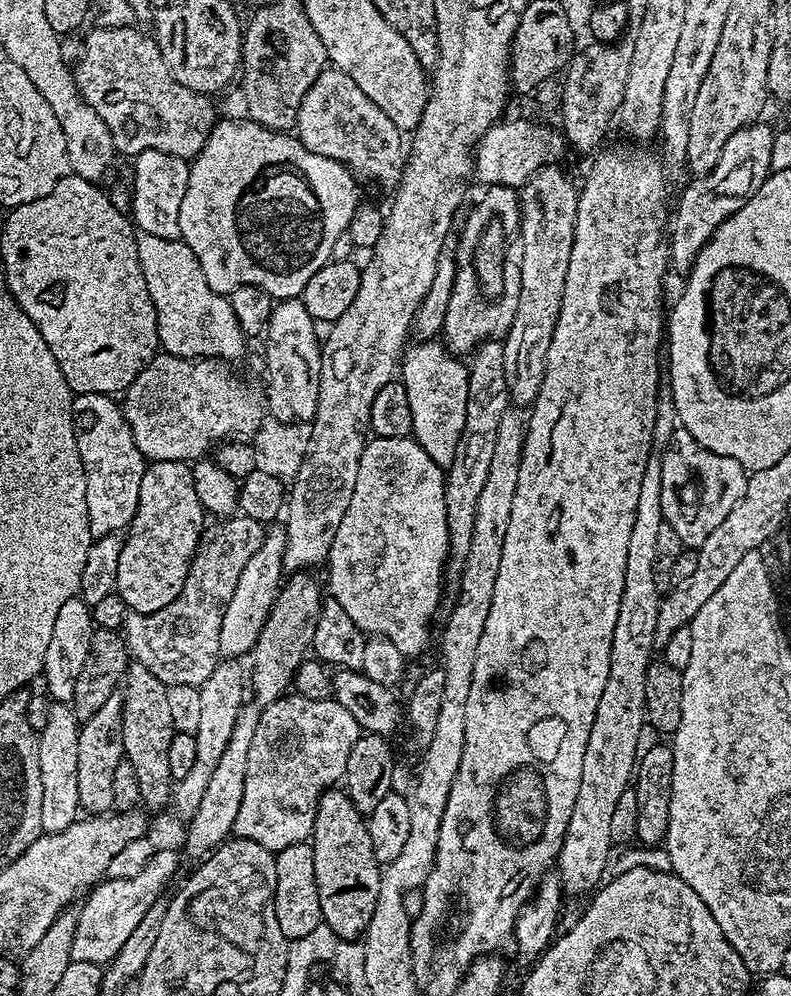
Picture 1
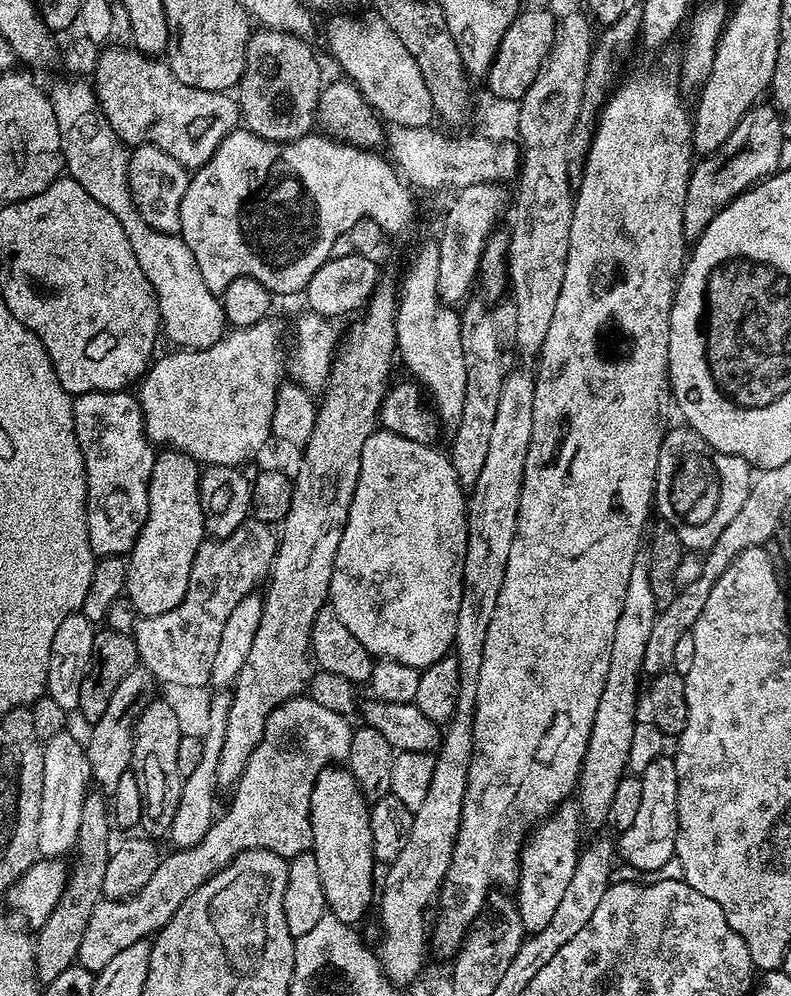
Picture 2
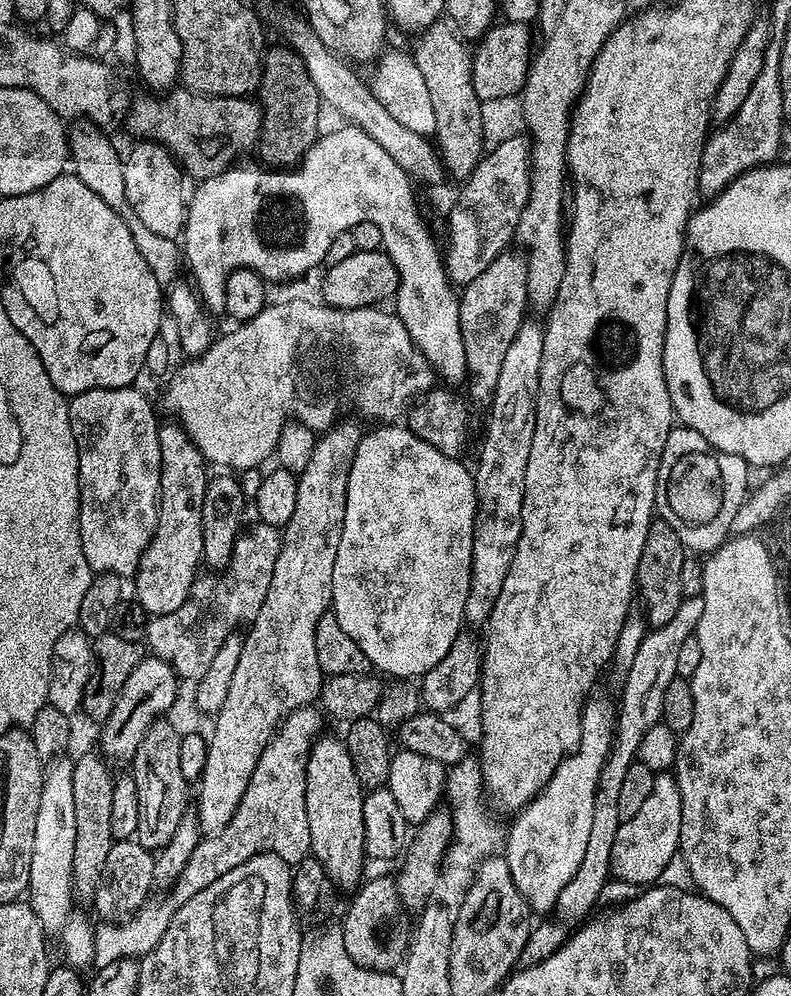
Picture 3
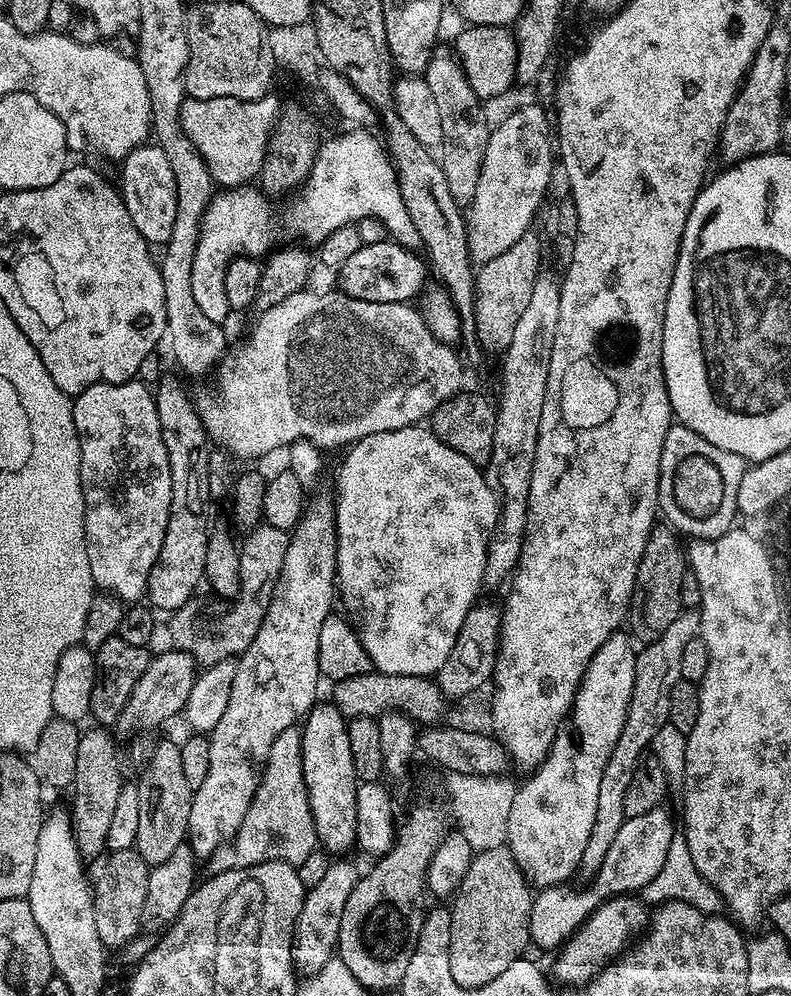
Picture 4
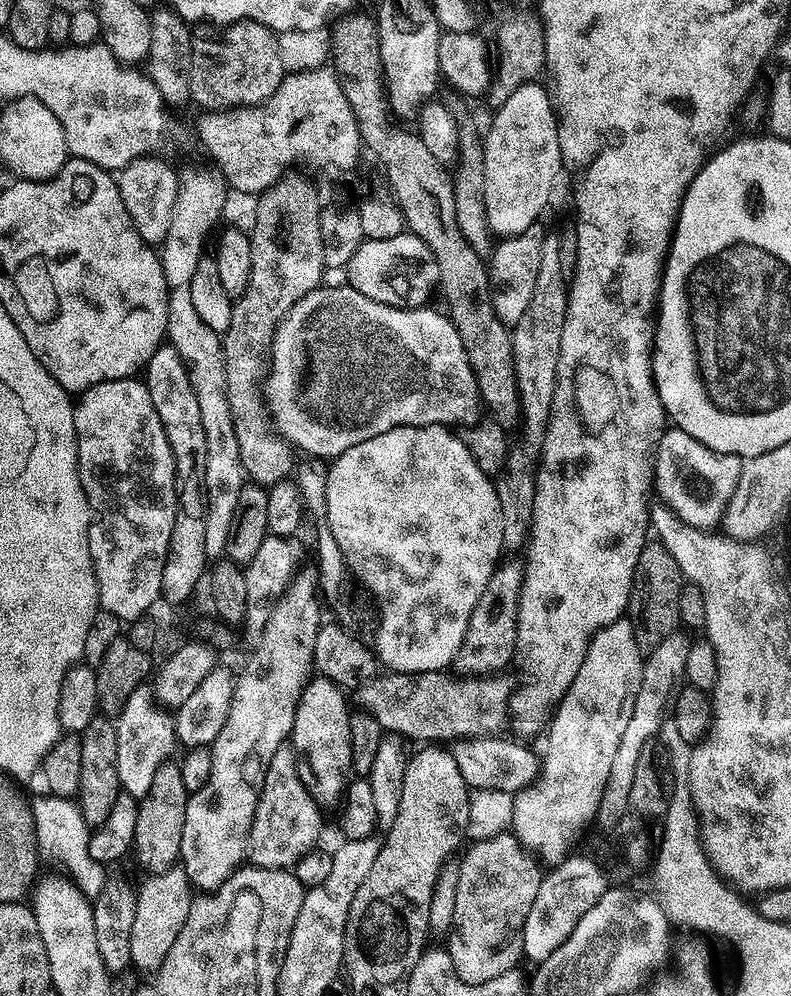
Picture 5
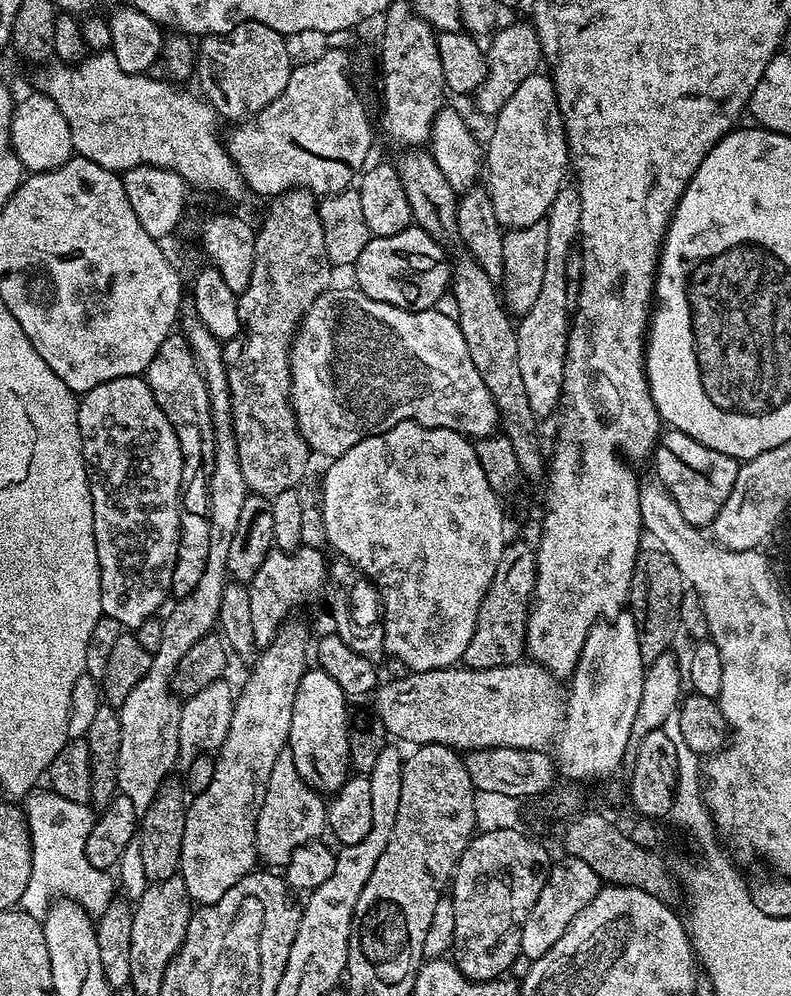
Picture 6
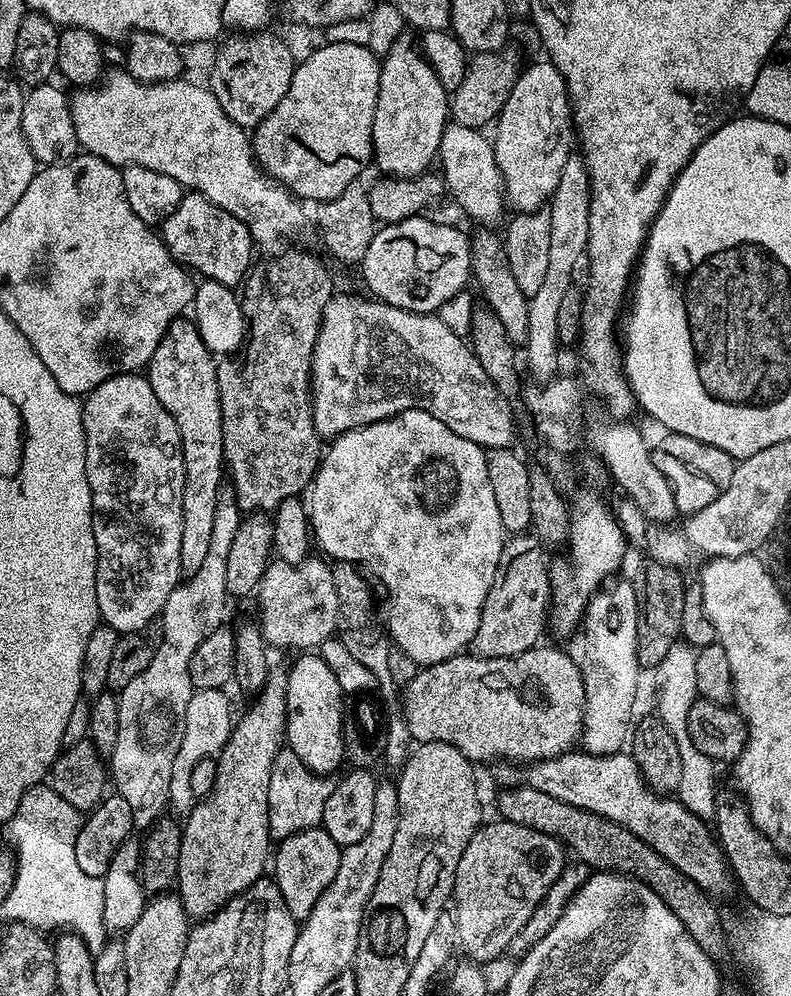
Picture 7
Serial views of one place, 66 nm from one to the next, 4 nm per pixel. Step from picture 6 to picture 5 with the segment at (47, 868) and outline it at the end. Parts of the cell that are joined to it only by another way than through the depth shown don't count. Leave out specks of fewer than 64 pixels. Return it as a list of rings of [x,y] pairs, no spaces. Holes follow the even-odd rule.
[[[44,796],[33,799],[32,817],[35,820],[37,847],[44,853],[60,858],[66,866],[65,871],[76,881],[76,884],[89,898],[95,898],[102,890],[107,880],[108,872],[105,865],[94,862],[90,856],[89,838],[91,829],[82,818],[79,805],[71,798],[65,796]]]

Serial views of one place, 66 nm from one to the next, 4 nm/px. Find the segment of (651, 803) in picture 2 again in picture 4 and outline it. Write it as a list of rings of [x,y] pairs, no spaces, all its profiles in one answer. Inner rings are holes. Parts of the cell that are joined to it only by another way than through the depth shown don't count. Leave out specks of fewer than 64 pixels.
[[[661,806],[646,810],[646,814],[638,814],[638,818],[625,819],[610,850],[606,850],[602,866],[591,879],[589,884],[592,885],[585,889],[574,888],[572,884],[556,885],[541,889],[533,897],[528,933],[535,947],[559,949],[606,899],[643,891],[647,884],[654,882],[662,862],[666,862],[666,838],[674,832],[672,816],[666,809]]]

